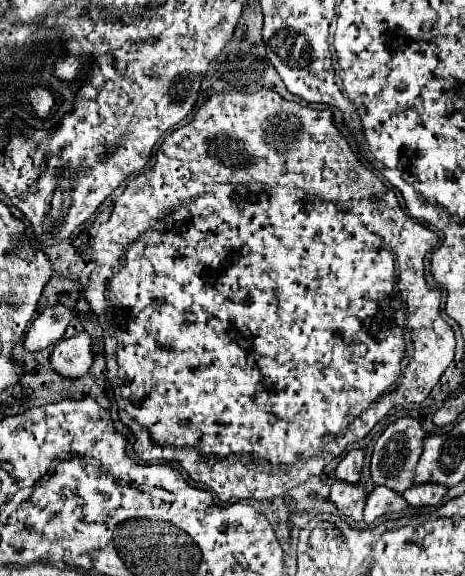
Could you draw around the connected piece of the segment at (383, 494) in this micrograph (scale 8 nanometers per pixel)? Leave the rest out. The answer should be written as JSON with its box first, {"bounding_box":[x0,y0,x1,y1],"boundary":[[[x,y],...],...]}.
{"bounding_box":[364,487,406,523],"boundary":[[[374,487],[374,491],[366,499],[364,507],[364,523],[372,523],[382,515],[388,513],[400,513],[406,509],[404,497],[398,497],[398,493],[390,493],[386,487]]]}

